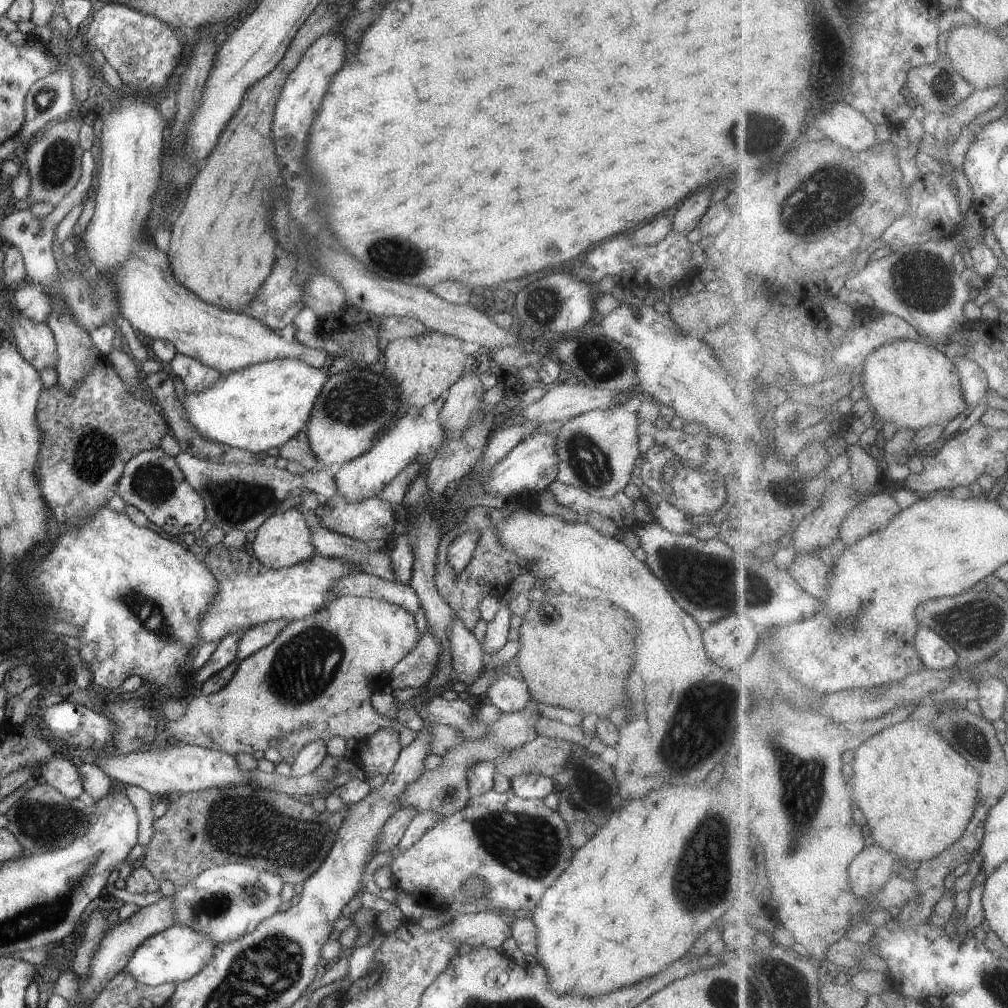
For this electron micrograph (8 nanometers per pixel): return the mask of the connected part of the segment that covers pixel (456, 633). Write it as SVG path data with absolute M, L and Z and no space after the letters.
M455 616L454 622L449 629L451 653L453 656L453 668L458 681L464 682L467 689L460 694L460 698L466 701L470 694L468 688L476 682L480 676L486 656L483 655L483 648L472 631L469 631Z

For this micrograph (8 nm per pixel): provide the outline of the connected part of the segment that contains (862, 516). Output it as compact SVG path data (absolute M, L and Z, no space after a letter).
M892 494L869 495L849 514L841 538L850 547L856 546L863 538L888 528L903 510Z

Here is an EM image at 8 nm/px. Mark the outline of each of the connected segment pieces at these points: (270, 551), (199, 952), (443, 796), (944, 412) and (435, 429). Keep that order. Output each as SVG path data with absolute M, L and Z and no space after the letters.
M296 507L284 513L274 513L256 530L256 538L248 547L249 551L269 569L290 568L295 564L310 560L315 554L311 532L303 514Z
M178 923L147 938L129 958L126 970L139 983L159 985L167 982L179 983L198 974L215 955L216 943L193 928Z
M534 700L521 711L513 713L502 713L498 720L491 722L489 734L479 741L465 740L456 748L451 748L443 757L443 765L435 770L426 769L424 774L413 783L410 783L397 801L399 808L410 807L415 810L415 814L432 810L442 816L454 814L463 808L471 799L471 794L467 783L467 772L469 768L482 761L498 761L504 754L508 754L521 745L534 740L538 734L535 729L535 722L539 714L534 706Z
M900 339L880 347L866 361L865 372L859 380L864 385L866 397L877 415L878 422L892 421L899 429L912 429L919 432L921 428L927 426L947 425L958 416L962 416L968 408L970 409L958 365L944 354L944 350L919 341Z
M414 408L400 412L398 418L380 433L374 446L368 452L343 464L337 474L333 476L339 497L349 503L378 497L381 490L406 468L406 464L410 460L420 455L431 457L440 448L448 434L440 421L422 418L422 428L420 428L420 420L418 420L418 428L416 428L414 422L408 422L408 418L404 418L404 412L406 415L408 413L414 416L420 415L419 411Z

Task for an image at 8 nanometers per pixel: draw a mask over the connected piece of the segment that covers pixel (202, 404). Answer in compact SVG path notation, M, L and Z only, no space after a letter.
M276 359L262 363L257 362L241 371L223 374L218 381L201 393L194 393L193 391L188 393L185 390L181 407L187 414L189 423L192 423L195 430L200 435L204 435L205 439L258 454L259 452L266 452L270 448L281 447L300 434L302 430L306 430L315 400L326 384L326 380L328 380L326 368L311 367L300 359Z

